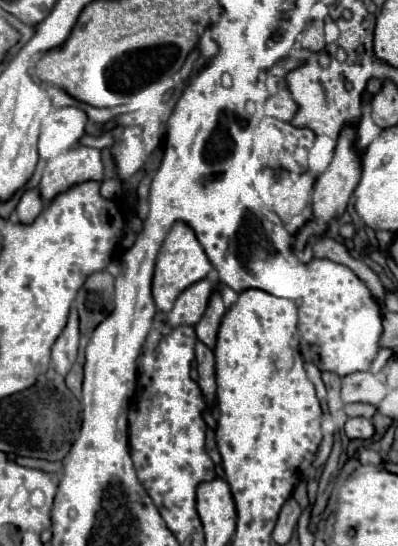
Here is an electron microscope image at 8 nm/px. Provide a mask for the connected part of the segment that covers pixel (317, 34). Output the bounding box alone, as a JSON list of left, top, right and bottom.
[303,23,325,51]

